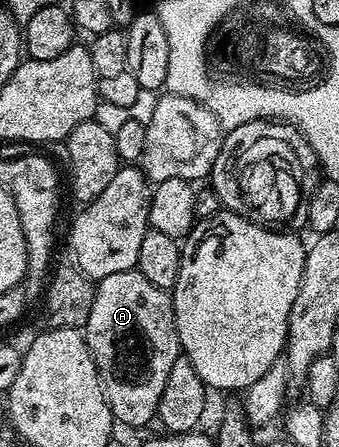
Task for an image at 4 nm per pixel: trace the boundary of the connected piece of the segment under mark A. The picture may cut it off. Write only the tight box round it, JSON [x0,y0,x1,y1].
[85,270,181,428]

